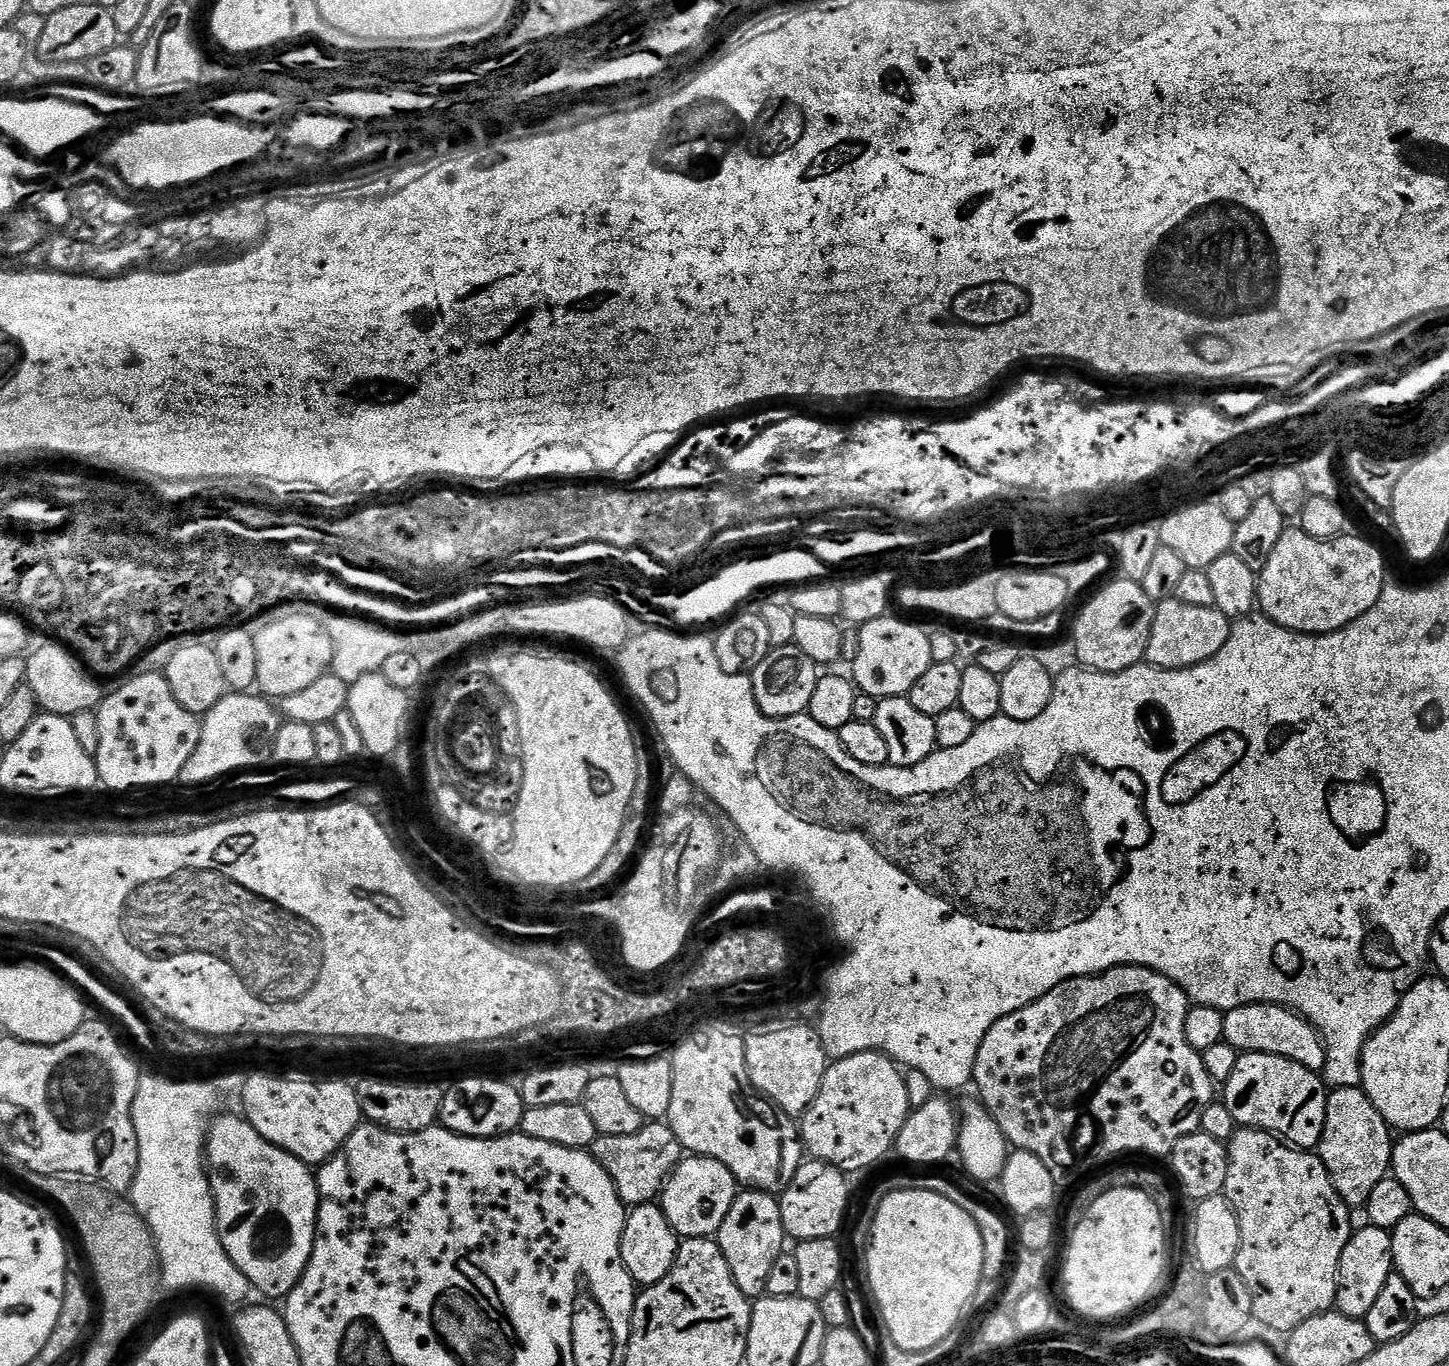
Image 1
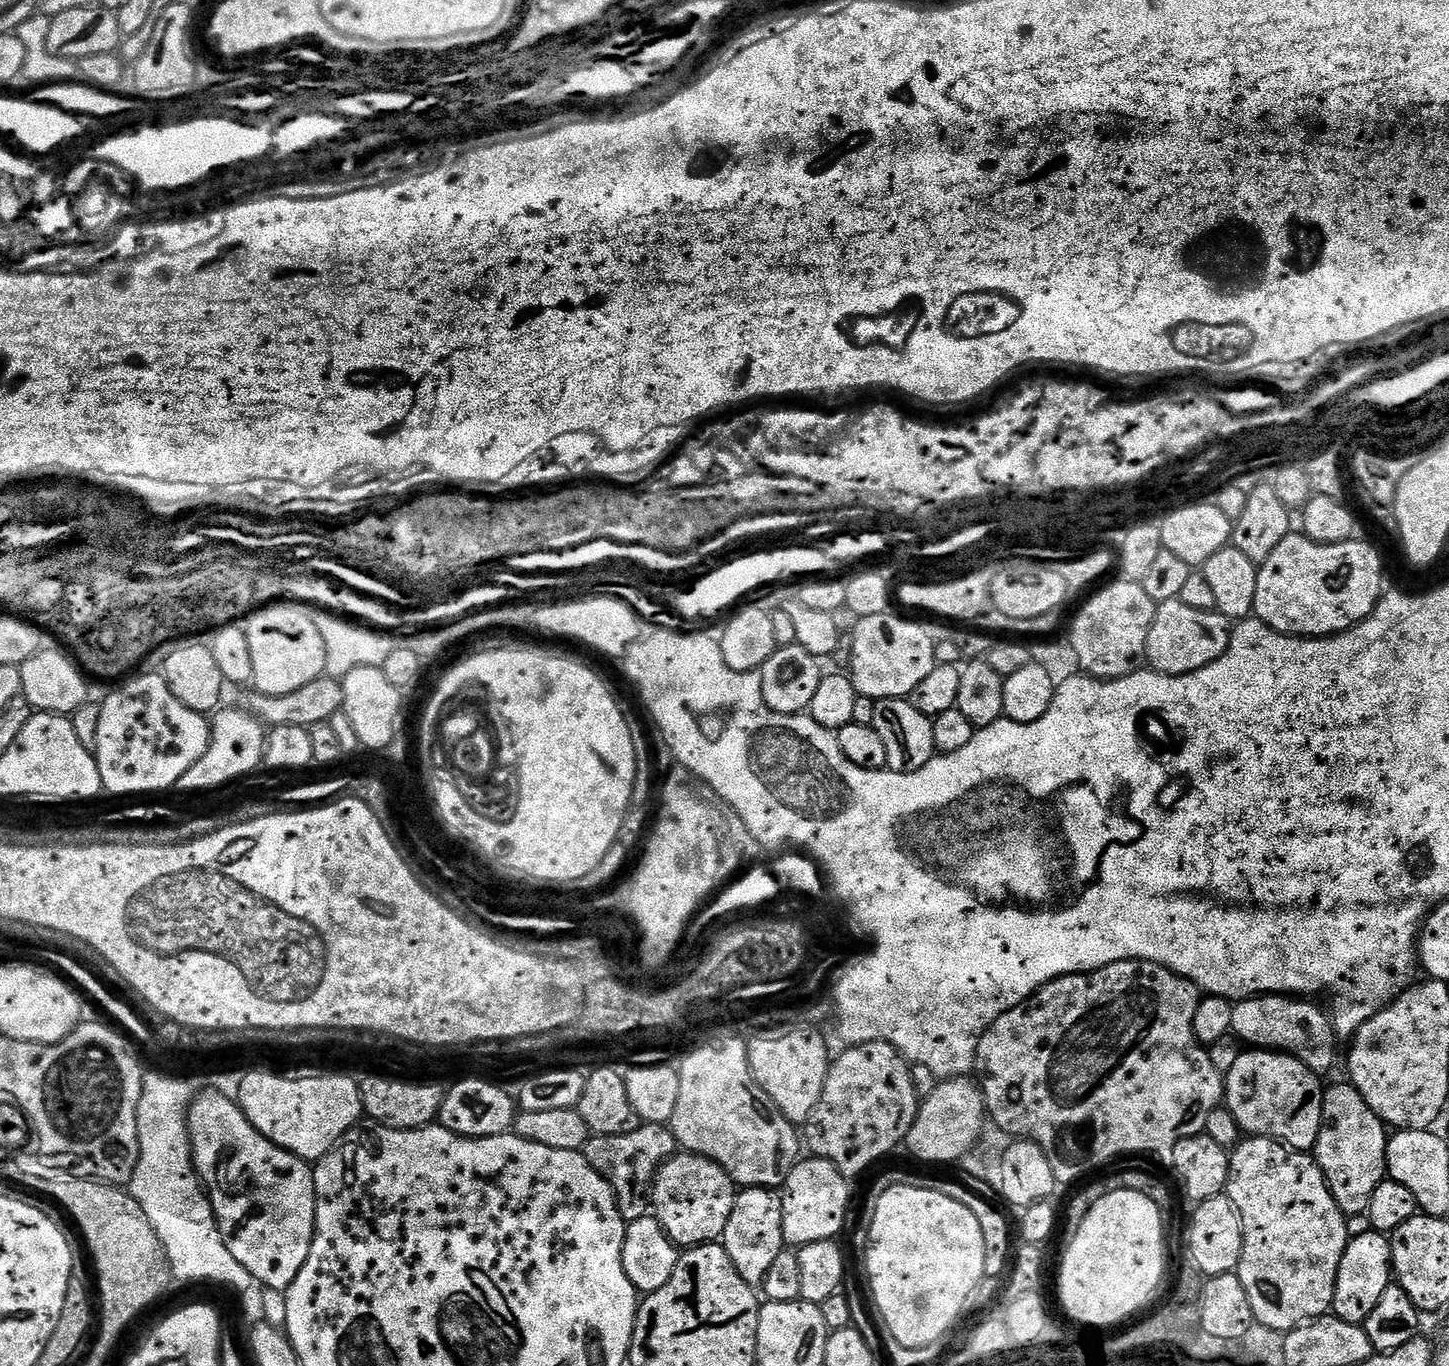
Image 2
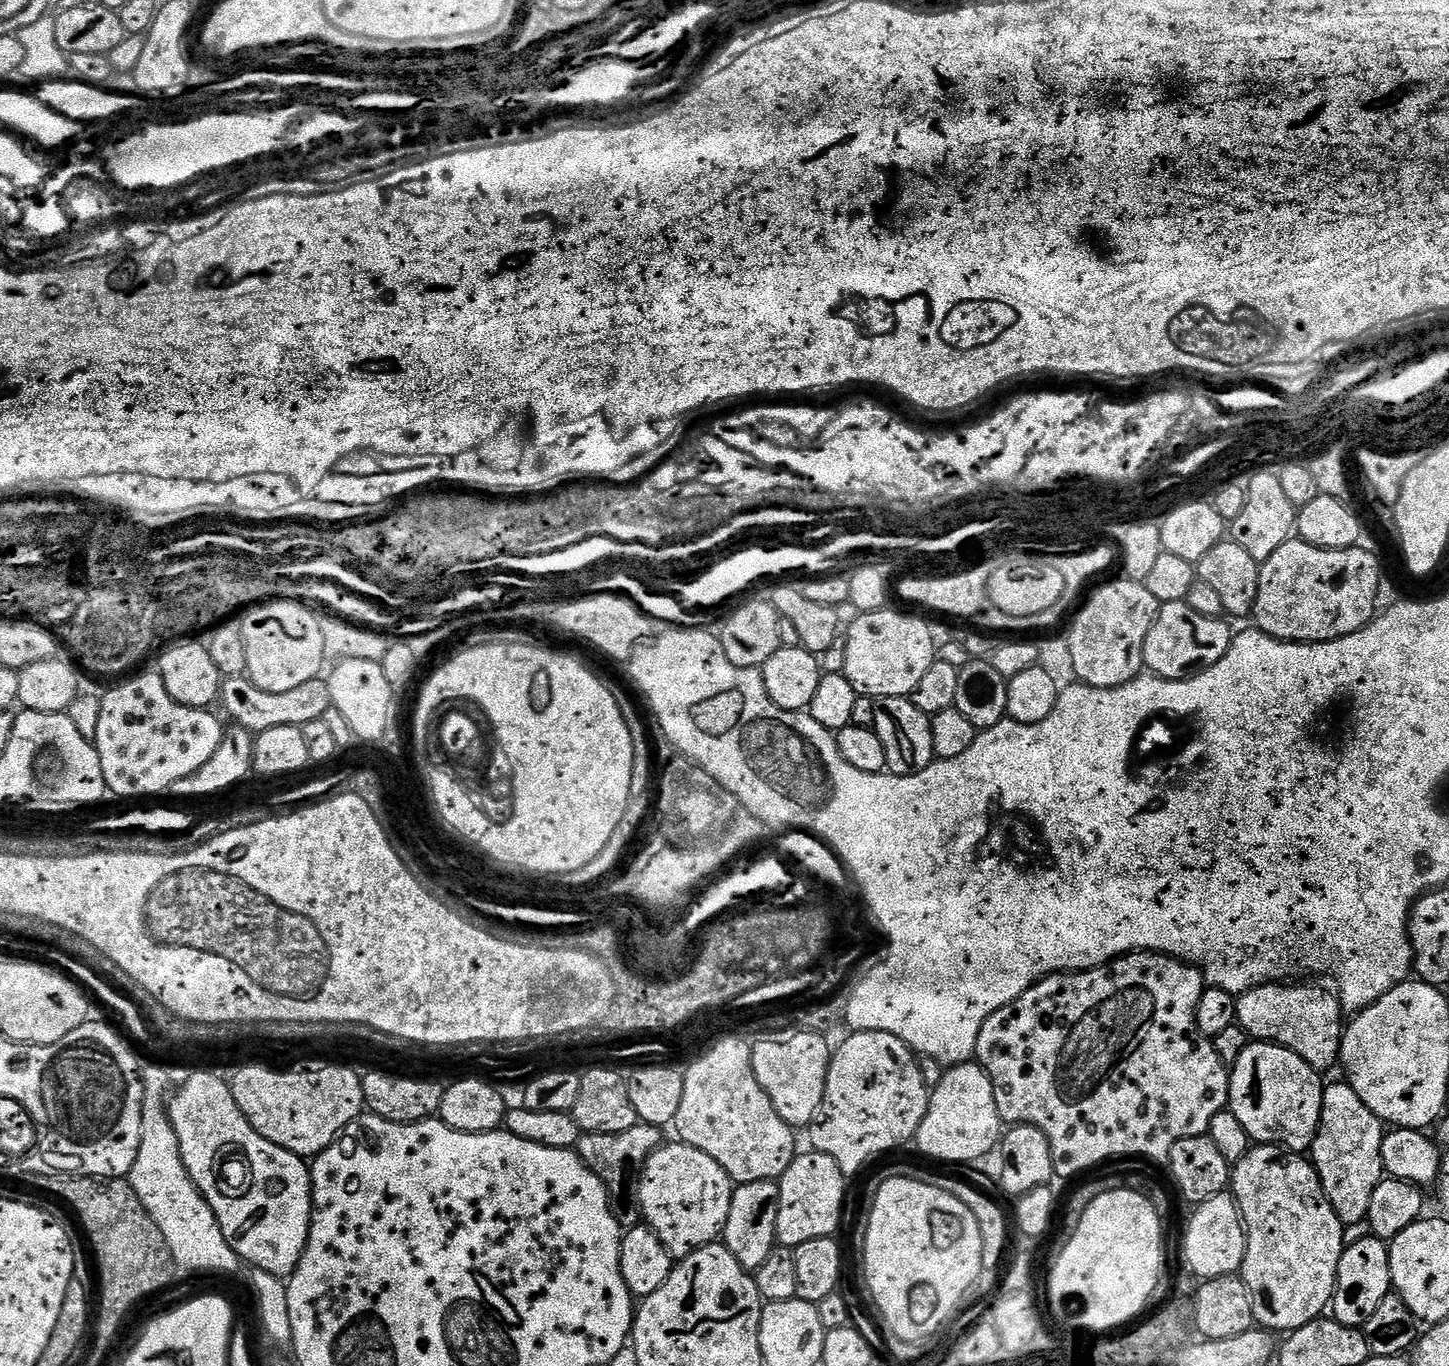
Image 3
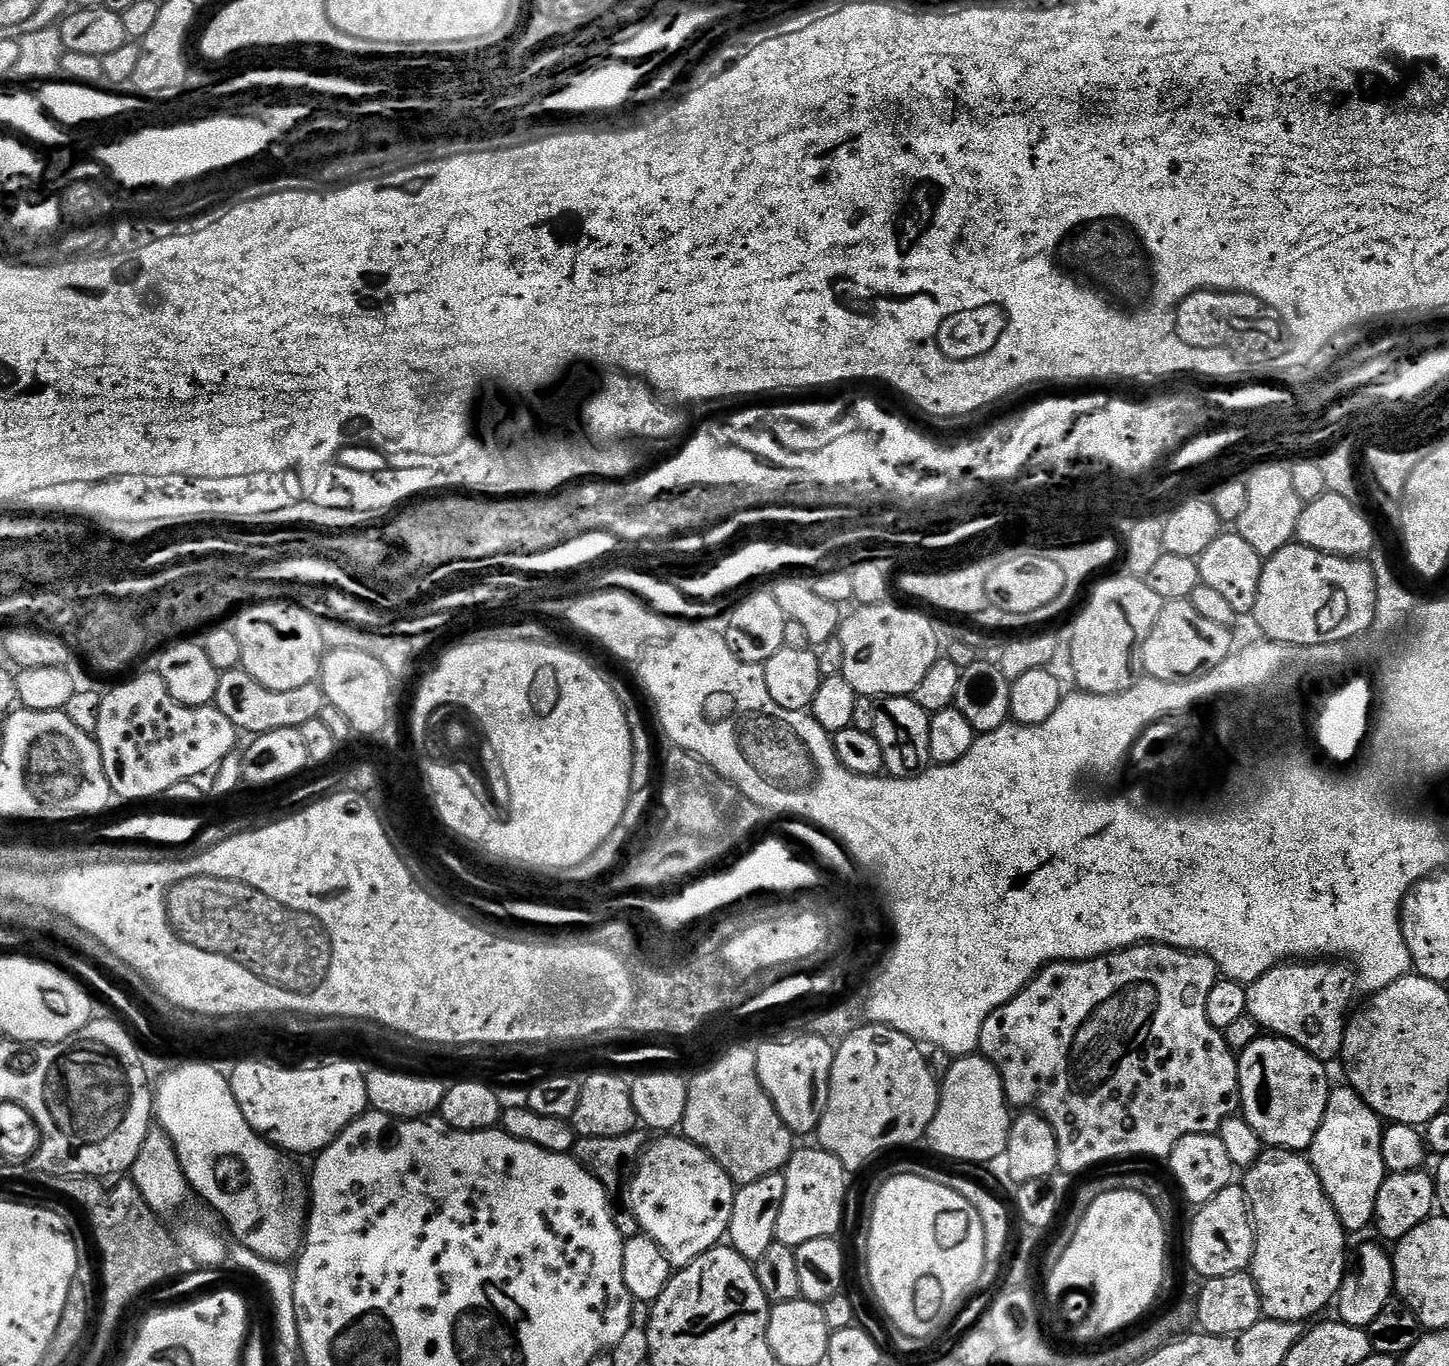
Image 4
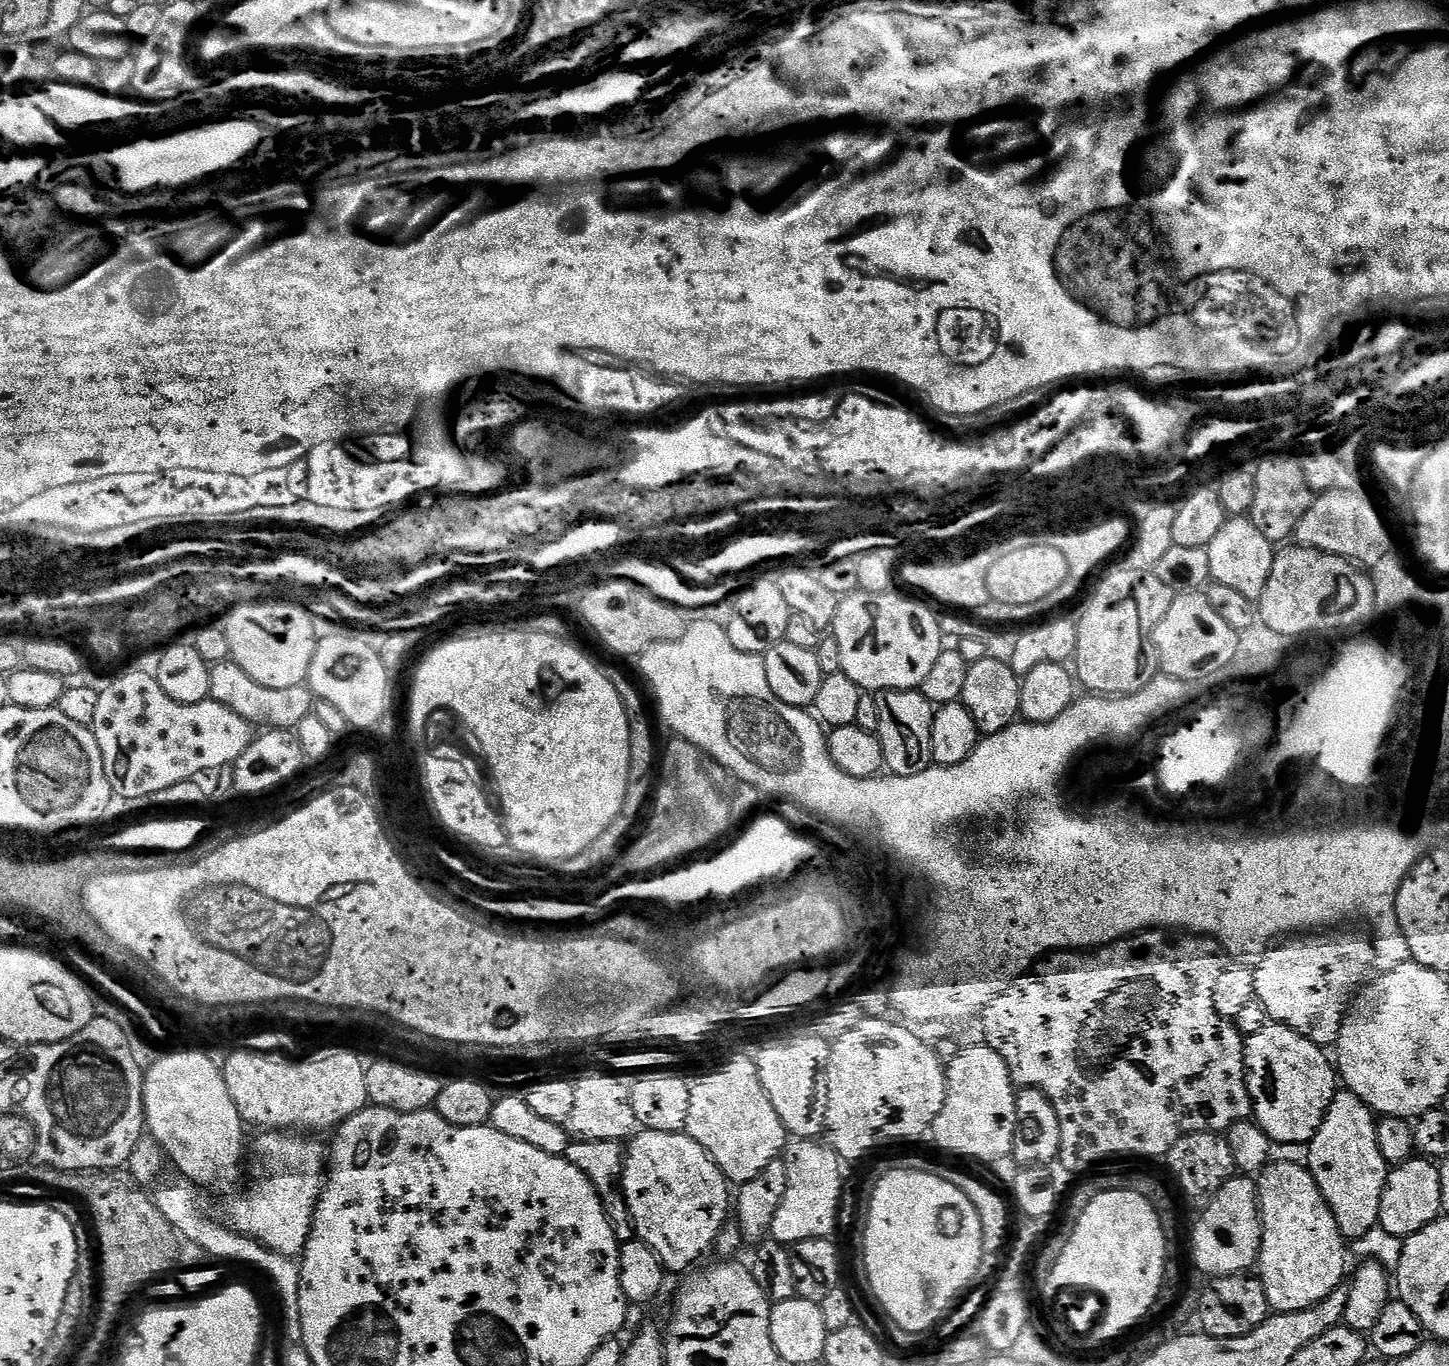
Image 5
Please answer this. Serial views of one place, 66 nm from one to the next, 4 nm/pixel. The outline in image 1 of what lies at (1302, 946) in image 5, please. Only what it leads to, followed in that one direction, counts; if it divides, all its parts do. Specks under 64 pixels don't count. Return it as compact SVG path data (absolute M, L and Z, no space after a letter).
M1251 1004L1225 1012L1223 1040L1241 1054L1274 1054L1290 1058L1290 1062L1298 1062L1298 1066L1306 1066L1306 1070L1311 1072L1324 1071L1326 1050L1322 1038L1316 1033L1316 1027L1297 1012L1292 1012L1281 1004Z

